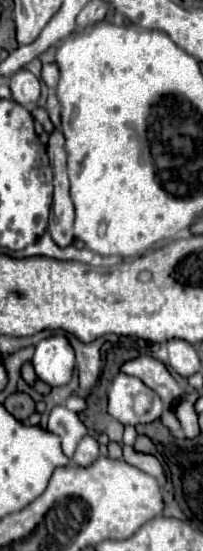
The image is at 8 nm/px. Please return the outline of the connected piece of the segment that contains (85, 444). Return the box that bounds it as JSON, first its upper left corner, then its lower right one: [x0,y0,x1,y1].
[72,436,100,468]

